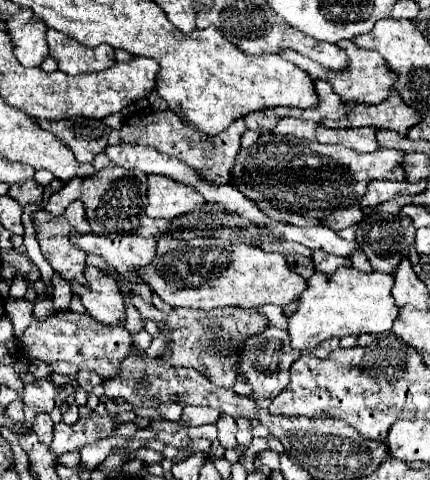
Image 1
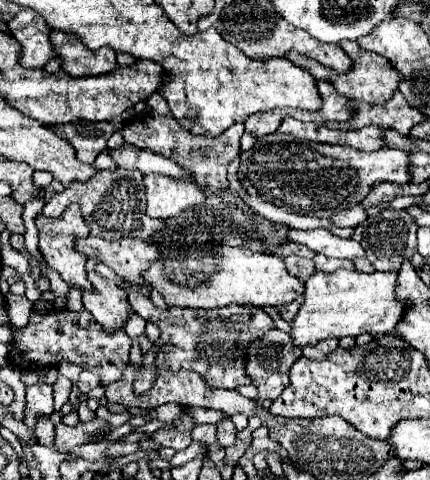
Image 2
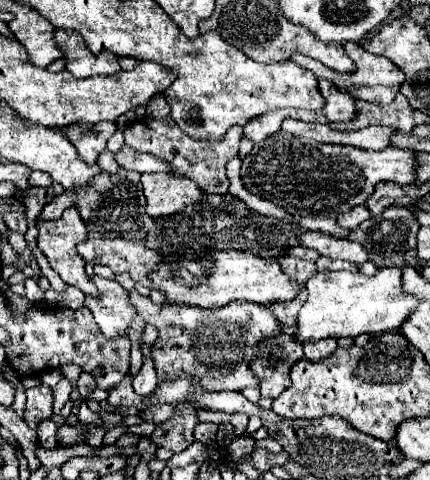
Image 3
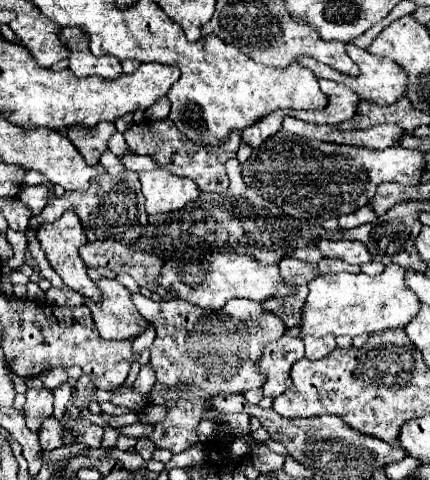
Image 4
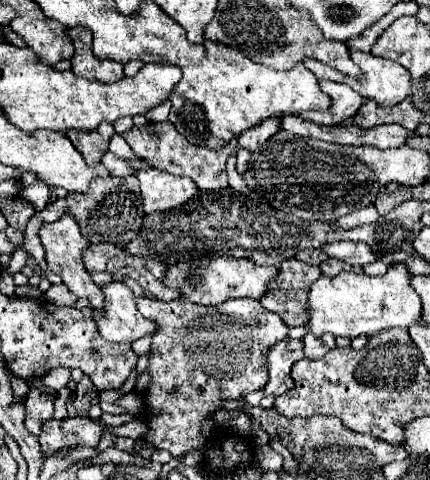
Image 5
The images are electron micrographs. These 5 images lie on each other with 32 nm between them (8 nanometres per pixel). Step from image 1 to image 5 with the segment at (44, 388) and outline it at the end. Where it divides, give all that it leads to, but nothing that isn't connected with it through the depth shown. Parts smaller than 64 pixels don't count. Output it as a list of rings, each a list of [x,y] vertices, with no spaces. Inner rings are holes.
[[[42,388],[28,390],[24,410],[26,410],[26,428],[30,434],[38,436],[42,422],[52,418],[52,400],[54,400],[54,396]]]

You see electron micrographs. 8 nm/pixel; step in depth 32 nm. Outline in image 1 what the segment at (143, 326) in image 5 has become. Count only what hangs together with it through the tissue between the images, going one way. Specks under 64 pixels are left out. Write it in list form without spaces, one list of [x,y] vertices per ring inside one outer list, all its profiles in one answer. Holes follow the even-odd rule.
[[[86,266],[86,280],[86,286],[70,282],[72,294],[82,300],[92,318],[106,326],[116,326],[126,316],[118,282],[94,266]]]

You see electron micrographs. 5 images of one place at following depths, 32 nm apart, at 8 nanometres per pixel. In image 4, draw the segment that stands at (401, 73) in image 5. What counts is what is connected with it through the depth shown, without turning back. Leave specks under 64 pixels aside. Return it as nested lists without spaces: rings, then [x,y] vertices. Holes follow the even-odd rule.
[[[352,42],[346,44],[348,56],[356,58],[354,62],[360,68],[360,74],[356,80],[356,94],[362,100],[376,102],[378,106],[394,104],[400,96],[404,96],[406,90],[406,72],[396,66],[388,58],[380,58],[370,54],[368,50],[362,50],[354,46]]]

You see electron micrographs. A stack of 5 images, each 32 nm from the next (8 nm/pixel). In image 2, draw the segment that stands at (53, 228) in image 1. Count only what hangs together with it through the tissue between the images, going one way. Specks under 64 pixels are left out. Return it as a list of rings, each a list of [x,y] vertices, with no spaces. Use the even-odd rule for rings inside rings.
[[[70,204],[64,214],[60,218],[48,218],[44,214],[36,216],[36,228],[38,228],[38,238],[40,238],[40,252],[44,256],[44,260],[48,262],[48,266],[52,270],[56,270],[70,286],[78,286],[78,288],[86,288],[90,290],[92,284],[86,280],[86,256],[82,252],[76,250],[74,246],[74,238],[82,238],[90,234],[88,224],[82,220],[82,212],[80,212],[80,204]]]

